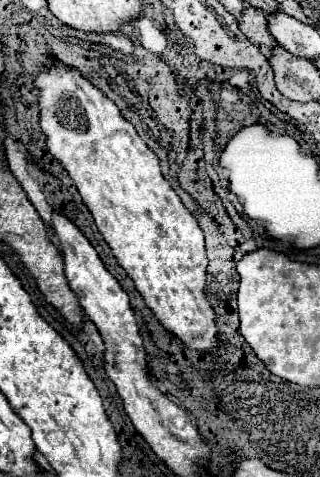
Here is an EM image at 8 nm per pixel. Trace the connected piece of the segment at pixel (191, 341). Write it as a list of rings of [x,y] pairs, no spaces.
[[[52,60],[50,66],[44,68],[36,78],[34,86],[40,90],[40,126],[48,136],[48,152],[62,162],[62,166],[74,180],[82,202],[92,212],[102,238],[110,246],[118,264],[134,280],[134,286],[144,298],[146,306],[170,334],[182,340],[184,346],[204,354],[222,354],[216,314],[204,294],[208,266],[204,234],[196,218],[172,190],[170,182],[164,180],[156,154],[152,154],[152,150],[142,142],[134,126],[122,118],[118,106],[96,86],[92,86],[90,80],[86,80],[78,70]]]

